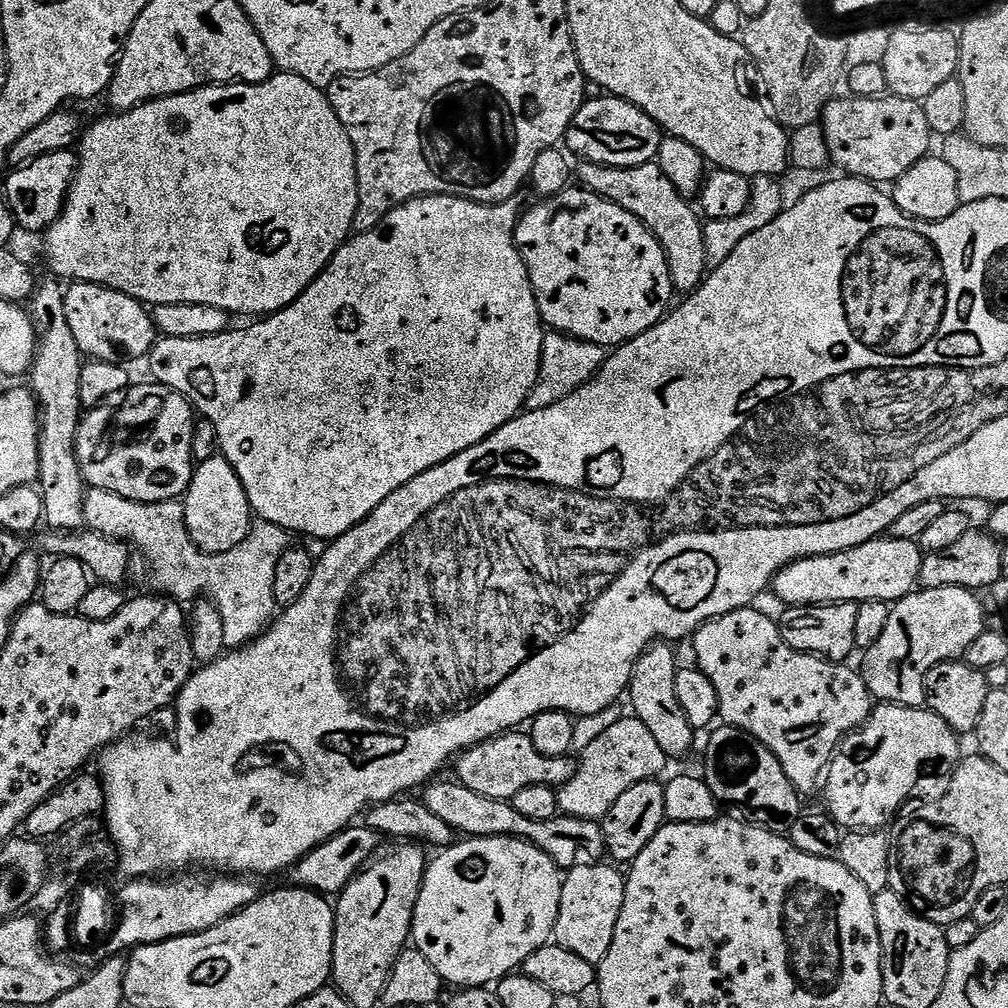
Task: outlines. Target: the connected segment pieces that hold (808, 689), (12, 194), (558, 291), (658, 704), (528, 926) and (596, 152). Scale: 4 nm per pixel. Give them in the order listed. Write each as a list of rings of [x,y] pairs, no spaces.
[[[756,606],[739,608],[725,616],[716,616],[713,620],[707,620],[696,633],[691,637],[692,652],[696,655],[694,660],[695,667],[699,668],[702,674],[706,674],[706,678],[710,678],[710,682],[714,682],[714,691],[718,694],[718,706],[720,707],[718,716],[721,721],[729,728],[743,728],[754,738],[758,738],[758,742],[762,742],[774,754],[774,758],[778,758],[778,762],[782,762],[782,770],[786,774],[786,778],[790,778],[790,782],[797,788],[801,794],[808,794],[821,787],[822,777],[825,775],[826,769],[832,762],[832,756],[836,752],[836,747],[842,743],[845,736],[856,731],[868,721],[868,715],[871,714],[874,707],[874,698],[870,694],[870,690],[866,686],[863,675],[859,671],[856,672],[844,662],[834,660],[824,660],[820,656],[811,656],[805,652],[794,650],[780,637],[780,625],[775,619],[771,620],[764,612],[759,612]]]
[[[69,150],[46,154],[7,173],[8,181],[2,188],[2,194],[12,211],[12,219],[23,231],[25,228],[28,232],[47,233],[48,227],[60,217],[72,180],[76,177],[77,163],[77,153]]]
[[[569,186],[563,192],[548,199],[541,199],[532,209],[521,215],[516,225],[516,249],[522,254],[522,262],[528,271],[528,277],[532,283],[532,289],[538,302],[540,318],[549,329],[562,332],[566,336],[572,336],[576,340],[585,340],[591,344],[598,344],[605,350],[615,349],[628,340],[638,338],[646,330],[650,330],[659,320],[663,320],[673,303],[674,289],[672,286],[672,275],[666,254],[662,246],[654,238],[654,234],[634,214],[630,214],[622,206],[605,200],[596,192],[590,192],[580,186]]]
[[[666,642],[653,643],[636,660],[631,672],[628,699],[630,698],[635,719],[640,720],[650,730],[664,755],[670,760],[675,760],[691,750],[696,730],[687,721],[675,693],[674,678],[678,671],[678,663],[676,664],[676,656],[671,648],[673,647]]]
[[[477,836],[461,839],[459,842],[451,844],[450,847],[437,851],[433,856],[436,857],[433,860],[431,857],[427,861],[424,870],[422,890],[418,894],[418,902],[412,915],[410,940],[415,951],[421,952],[426,958],[426,962],[430,962],[430,966],[434,966],[434,970],[438,970],[438,974],[444,979],[445,985],[457,984],[455,987],[460,990],[495,985],[504,977],[523,969],[526,958],[530,958],[530,954],[534,954],[534,950],[538,950],[543,944],[549,943],[553,939],[558,922],[558,910],[562,906],[564,876],[561,868],[550,858],[550,854],[538,850],[538,846],[534,846],[529,840],[520,840],[516,836]]]
[[[600,94],[597,100],[585,99],[584,104],[574,114],[566,137],[567,151],[573,157],[584,156],[589,164],[605,164],[611,168],[637,168],[653,163],[660,154],[662,129],[638,106],[619,96]]]

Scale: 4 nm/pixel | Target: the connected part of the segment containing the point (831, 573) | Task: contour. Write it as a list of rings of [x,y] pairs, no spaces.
[[[877,538],[845,552],[835,552],[829,556],[811,556],[805,560],[796,560],[793,564],[787,564],[781,572],[776,573],[774,592],[776,588],[776,596],[784,606],[851,604],[862,600],[895,602],[904,596],[909,596],[917,587],[924,558],[925,553],[917,541]]]

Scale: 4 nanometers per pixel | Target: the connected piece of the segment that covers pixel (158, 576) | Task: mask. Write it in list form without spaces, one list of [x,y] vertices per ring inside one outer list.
[[[88,488],[84,493],[84,523],[93,532],[122,540],[135,551],[137,548],[152,563],[152,576],[161,593],[177,602],[192,602],[200,597],[211,600],[222,614],[225,649],[235,650],[253,643],[277,615],[274,569],[290,546],[290,534],[285,528],[274,526],[274,522],[257,519],[234,550],[211,556],[190,538],[180,500],[143,504],[110,494],[110,490]]]

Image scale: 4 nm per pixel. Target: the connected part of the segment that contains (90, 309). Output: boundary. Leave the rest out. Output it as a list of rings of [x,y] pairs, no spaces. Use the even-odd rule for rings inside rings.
[[[72,282],[64,293],[66,306],[66,322],[70,322],[70,330],[74,334],[74,342],[78,342],[81,353],[93,360],[110,360],[113,362],[143,361],[152,351],[158,339],[156,323],[152,321],[152,313],[140,301],[130,298],[113,288],[101,284],[82,284]]]

